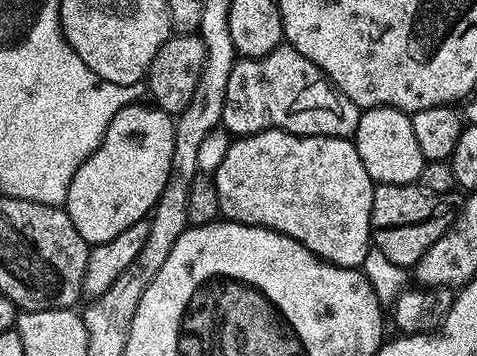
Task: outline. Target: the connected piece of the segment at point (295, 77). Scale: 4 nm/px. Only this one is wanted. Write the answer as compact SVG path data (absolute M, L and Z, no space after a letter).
M281 44L274 52L261 58L240 58L236 61L230 80L226 80L222 126L232 136L257 134L263 130L285 130L291 134L309 134L319 138L351 139L358 128L361 113L361 107L340 93L313 62L302 56L302 52Z

